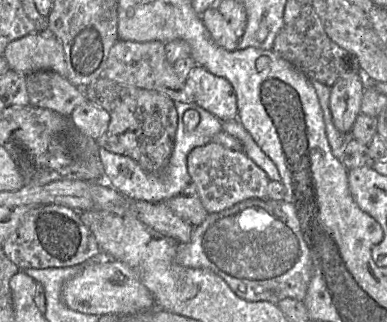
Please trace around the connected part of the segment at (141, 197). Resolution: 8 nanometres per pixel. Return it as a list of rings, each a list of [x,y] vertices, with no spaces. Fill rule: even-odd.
[[[174,101],[174,103],[178,113],[178,126],[175,143],[169,163],[161,173],[153,174],[147,172],[132,158],[115,154],[99,147],[99,156],[104,167],[105,183],[130,200],[159,203],[166,202],[179,195],[191,182],[187,166],[189,153],[196,147],[210,143],[216,134],[223,131],[223,122],[194,102],[183,103]],[[188,110],[195,110],[200,115],[200,122],[193,131],[188,131],[184,122],[184,114]]]

